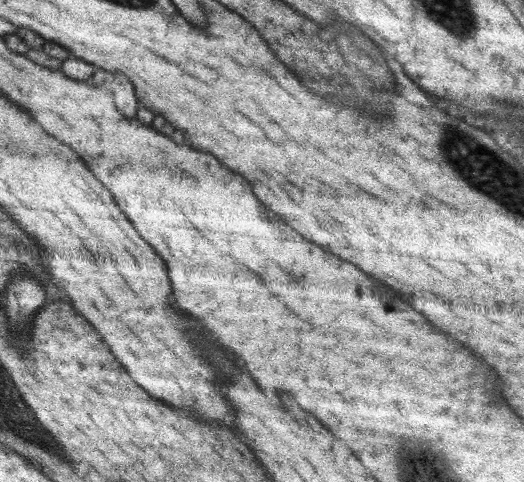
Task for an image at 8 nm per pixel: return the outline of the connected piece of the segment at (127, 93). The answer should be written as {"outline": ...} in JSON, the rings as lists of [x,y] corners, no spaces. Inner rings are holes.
{"outline":[[[97,71],[91,77],[93,85],[105,85],[113,97],[115,97],[115,105],[123,111],[123,115],[129,119],[137,113],[137,97],[133,93],[133,85],[125,79],[125,75],[113,75],[107,71]]]}

